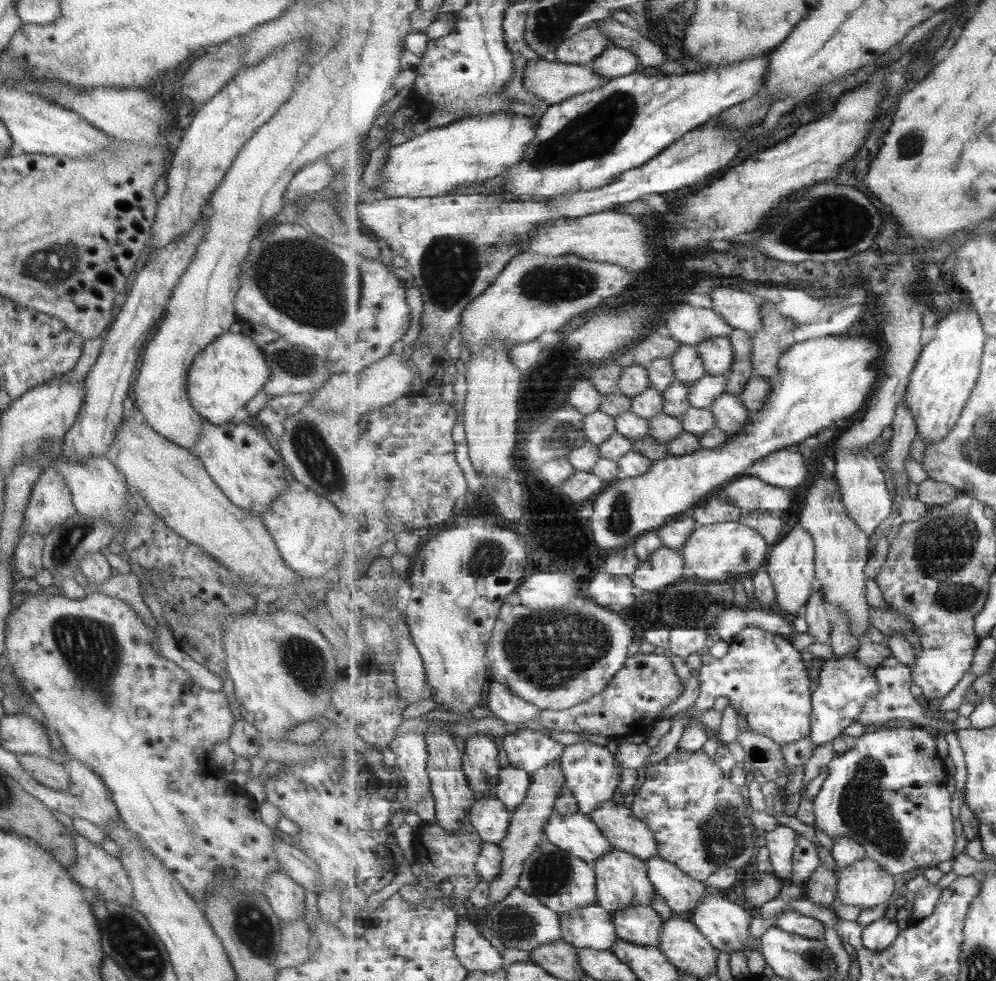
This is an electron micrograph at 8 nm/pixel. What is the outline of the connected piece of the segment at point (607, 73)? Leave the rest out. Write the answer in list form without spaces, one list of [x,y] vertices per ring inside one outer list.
[[[612,45],[592,64],[592,67],[600,76],[613,81],[622,75],[628,76],[638,72],[640,63],[641,59],[631,50]]]

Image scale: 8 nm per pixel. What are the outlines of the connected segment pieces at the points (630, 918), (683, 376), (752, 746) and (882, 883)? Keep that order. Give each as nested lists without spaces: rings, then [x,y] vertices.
[[[651,906],[622,910],[614,914],[614,924],[619,938],[642,946],[663,947],[662,931],[665,923],[660,912]]]
[[[683,345],[671,361],[677,378],[689,386],[700,382],[709,374],[698,347]]]
[[[751,727],[749,731],[741,731],[738,740],[746,750],[743,765],[748,770],[763,775],[768,781],[788,777],[794,772],[794,766],[786,761],[783,745],[777,743],[773,738],[754,732]]]
[[[870,858],[852,866],[838,868],[837,902],[858,906],[861,910],[876,908],[890,902],[896,894],[899,876],[888,872],[882,864]]]

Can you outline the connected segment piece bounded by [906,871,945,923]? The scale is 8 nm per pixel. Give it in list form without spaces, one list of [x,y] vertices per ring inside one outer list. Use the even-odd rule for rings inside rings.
[[[919,871],[916,876],[911,878],[906,888],[914,892],[916,899],[915,907],[911,917],[912,922],[923,922],[926,918],[933,916],[938,908],[944,889],[936,884],[930,884],[923,871]]]

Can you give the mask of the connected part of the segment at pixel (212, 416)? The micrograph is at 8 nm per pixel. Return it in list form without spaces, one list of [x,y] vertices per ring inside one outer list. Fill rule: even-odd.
[[[234,328],[218,336],[196,354],[188,372],[187,395],[195,411],[205,420],[224,424],[234,420],[236,410],[246,408],[270,378],[264,354],[248,336]]]

